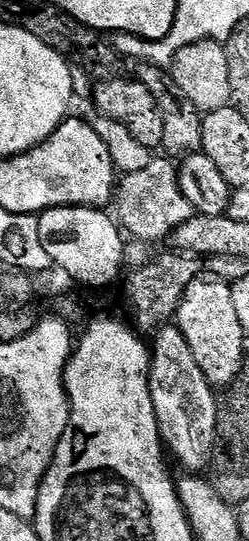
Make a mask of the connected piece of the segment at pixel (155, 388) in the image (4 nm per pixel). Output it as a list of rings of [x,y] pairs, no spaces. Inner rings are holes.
[[[170,325],[156,332],[151,343],[149,360],[149,388],[151,401],[155,405],[155,417],[161,430],[162,444],[168,454],[173,455],[186,467],[186,472],[201,473],[210,466],[213,457],[213,446],[217,440],[218,396],[215,389],[203,377],[187,337],[183,337],[181,328]]]

